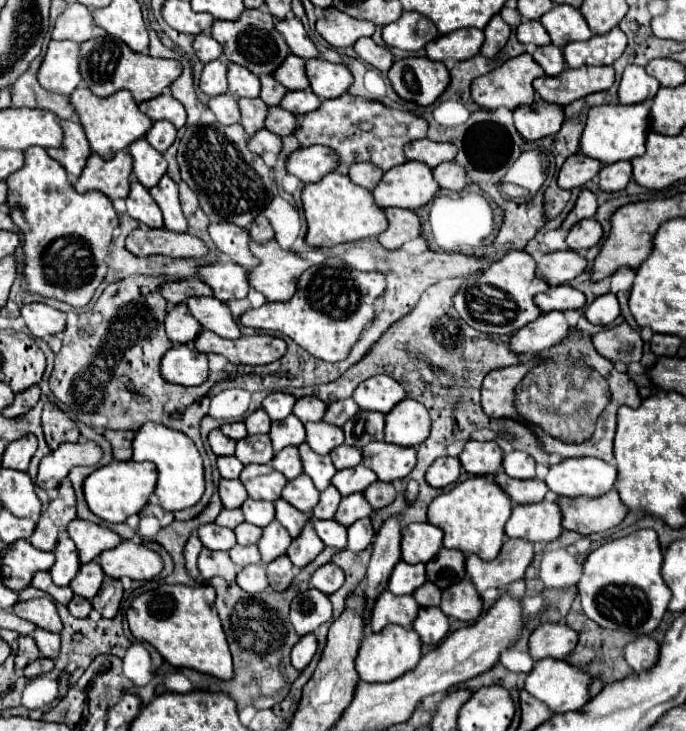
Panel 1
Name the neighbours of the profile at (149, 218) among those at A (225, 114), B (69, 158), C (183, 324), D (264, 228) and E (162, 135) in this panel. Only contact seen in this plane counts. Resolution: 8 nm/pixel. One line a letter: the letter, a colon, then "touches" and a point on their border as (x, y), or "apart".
A: apart
B: apart
C: apart
D: apart
E: apart

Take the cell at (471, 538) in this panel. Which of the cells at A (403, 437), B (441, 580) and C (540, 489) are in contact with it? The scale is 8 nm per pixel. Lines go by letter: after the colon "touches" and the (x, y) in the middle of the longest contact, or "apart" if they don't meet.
A: apart
B: touches (456, 549)
C: touches (503, 491)

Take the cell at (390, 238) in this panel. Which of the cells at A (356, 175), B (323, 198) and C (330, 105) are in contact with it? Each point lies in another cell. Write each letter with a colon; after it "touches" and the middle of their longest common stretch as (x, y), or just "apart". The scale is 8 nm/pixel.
A: apart
B: touches (386, 221)
C: apart

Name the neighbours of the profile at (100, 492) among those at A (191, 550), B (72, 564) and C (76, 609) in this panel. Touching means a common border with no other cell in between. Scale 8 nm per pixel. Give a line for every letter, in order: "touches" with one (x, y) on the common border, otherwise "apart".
A: apart
B: apart
C: apart

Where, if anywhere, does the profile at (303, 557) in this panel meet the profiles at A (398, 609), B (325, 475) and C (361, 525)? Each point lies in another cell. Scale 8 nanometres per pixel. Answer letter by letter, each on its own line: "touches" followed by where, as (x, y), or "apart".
A: apart
B: apart
C: apart

